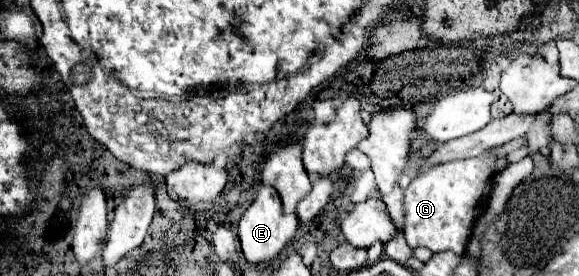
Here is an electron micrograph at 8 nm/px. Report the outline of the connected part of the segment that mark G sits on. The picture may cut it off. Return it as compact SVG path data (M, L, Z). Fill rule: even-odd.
M484 152L482 156L476 156L476 158L452 160L452 162L446 162L446 164L438 164L430 170L418 174L410 182L410 186L404 190L404 238L406 238L408 246L410 248L426 246L434 254L446 252L446 250L454 252L456 256L464 254L466 246L468 246L468 240L472 236L474 222L484 212L482 198L484 198L484 192L490 194L492 178L494 178L494 154L492 152Z

